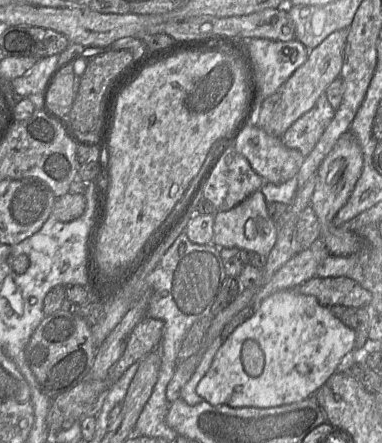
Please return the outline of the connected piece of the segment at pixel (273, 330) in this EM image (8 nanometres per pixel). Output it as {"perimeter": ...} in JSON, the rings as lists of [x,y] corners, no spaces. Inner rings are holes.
{"perimeter":[[[295,289],[278,291],[262,300],[252,317],[239,325],[228,338],[224,340],[216,352],[212,364],[197,385],[197,394],[213,406],[225,405],[231,408],[272,408],[292,404],[314,396],[316,391],[336,372],[342,358],[354,349],[355,330],[350,329],[331,313],[330,308],[319,303],[316,297],[304,295]]]}

